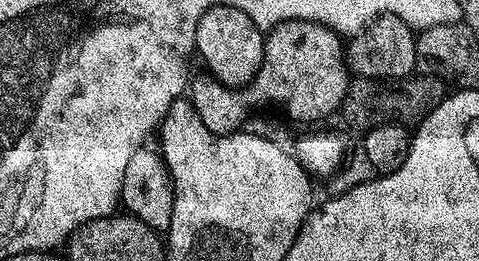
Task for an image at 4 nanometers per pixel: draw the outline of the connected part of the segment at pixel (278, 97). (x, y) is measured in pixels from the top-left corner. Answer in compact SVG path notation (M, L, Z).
M284 20L266 33L263 61L250 84L232 86L210 74L202 75L190 81L189 99L197 114L201 114L201 122L222 136L240 131L247 115L266 104L280 108L289 119L303 124L323 120L334 112L336 115L342 109L349 83L344 41L332 28L311 20Z

